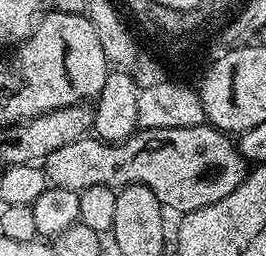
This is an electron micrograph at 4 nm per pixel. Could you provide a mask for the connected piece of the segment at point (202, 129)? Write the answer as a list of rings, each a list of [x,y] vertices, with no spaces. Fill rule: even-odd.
[[[204,123],[179,128],[144,128],[118,144],[107,144],[105,140],[97,138],[68,142],[68,146],[60,146],[60,150],[52,150],[52,154],[46,156],[44,167],[47,181],[55,188],[79,193],[88,186],[108,186],[117,190],[130,184],[143,184],[152,190],[152,194],[156,194],[163,209],[170,211],[171,208],[177,214],[185,214],[212,206],[220,202],[220,198],[228,198],[228,194],[232,194],[232,190],[236,190],[236,186],[245,180],[248,161],[238,153],[237,143],[227,133]]]

